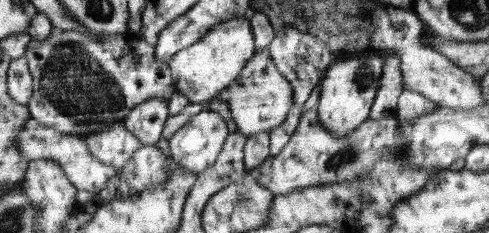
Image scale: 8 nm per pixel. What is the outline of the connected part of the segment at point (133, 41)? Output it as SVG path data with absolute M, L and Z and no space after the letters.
M56 29L53 31L53 35L49 36L49 39L38 41L33 40L30 47L25 51L25 56L29 62L29 70L32 71L33 77L33 97L29 101L27 108L32 118L38 121L42 126L46 128L55 129L56 132L61 134L86 137L96 132L106 130L109 126L116 123L123 123L129 113L140 105L144 101L153 97L163 97L169 101L171 95L176 91L176 82L173 80L172 70L166 62L158 61L156 57L156 45L152 45L150 42L145 42L142 38L132 37L128 33L100 33L97 35L84 35L79 31L61 31Z

